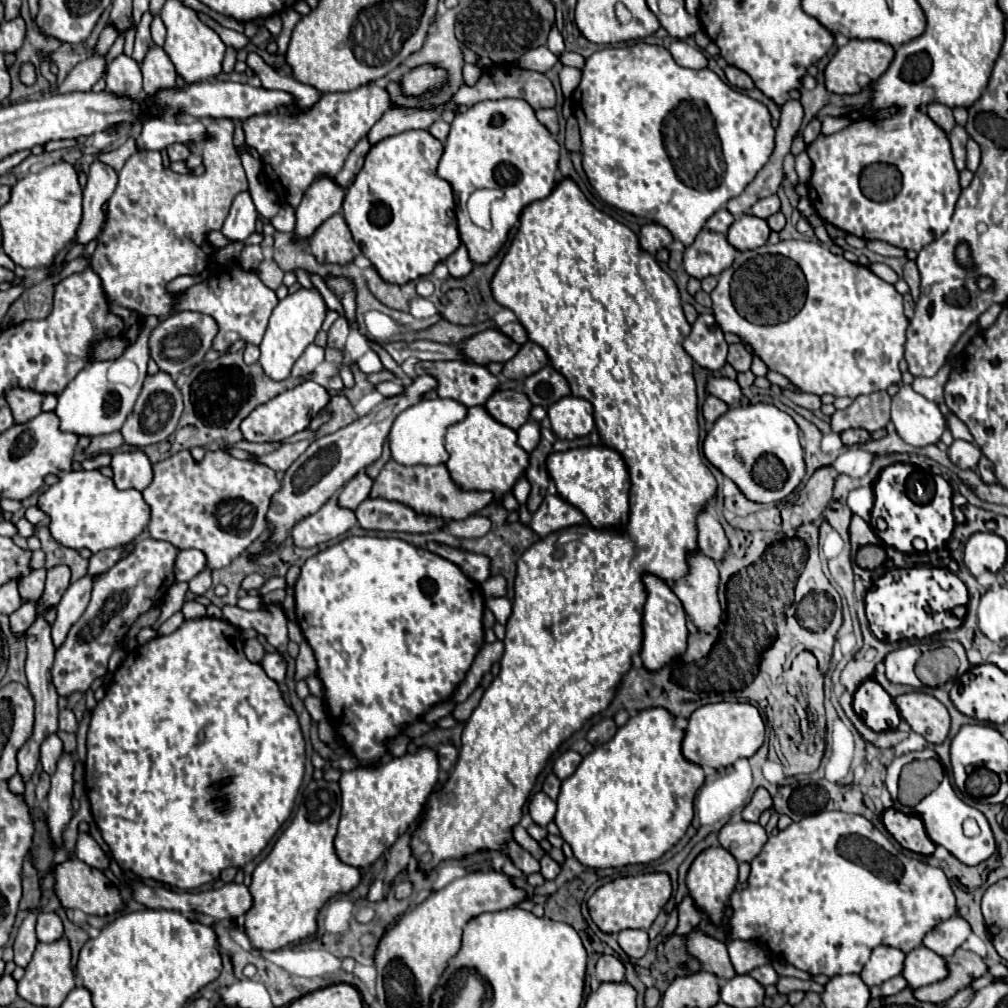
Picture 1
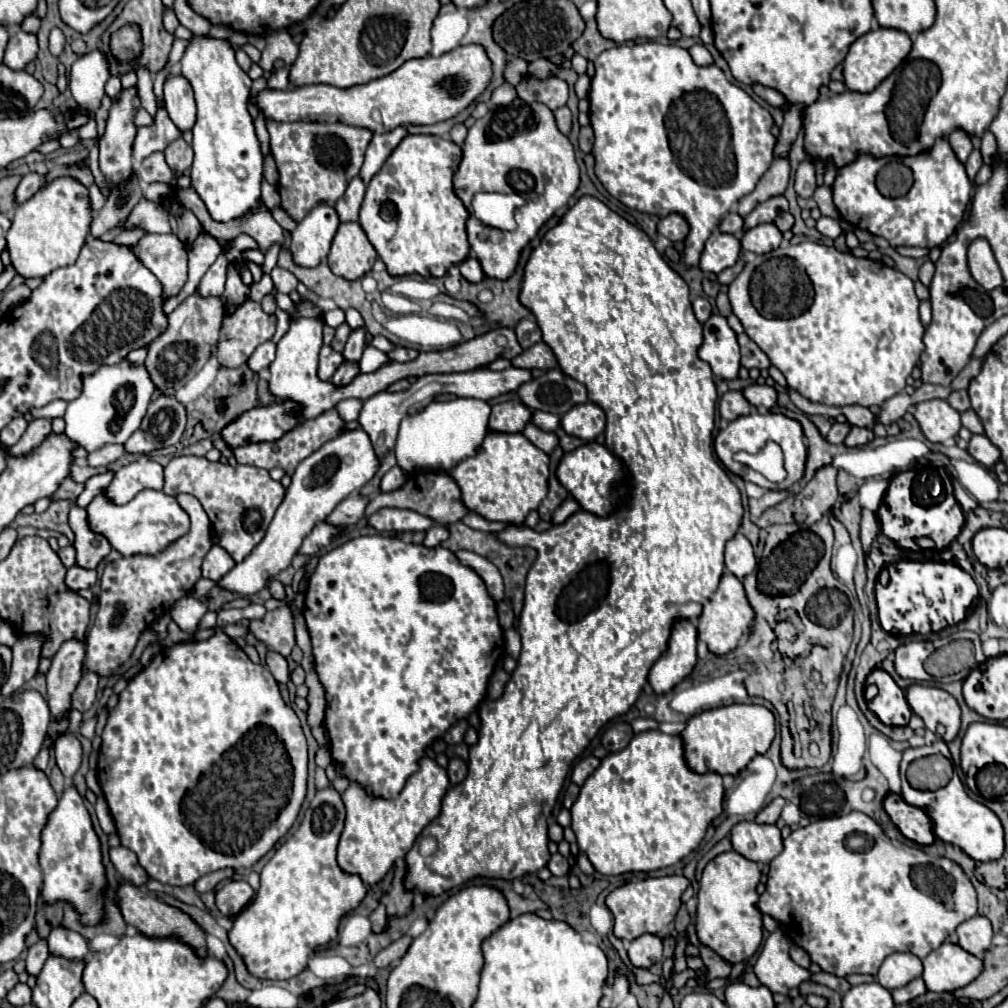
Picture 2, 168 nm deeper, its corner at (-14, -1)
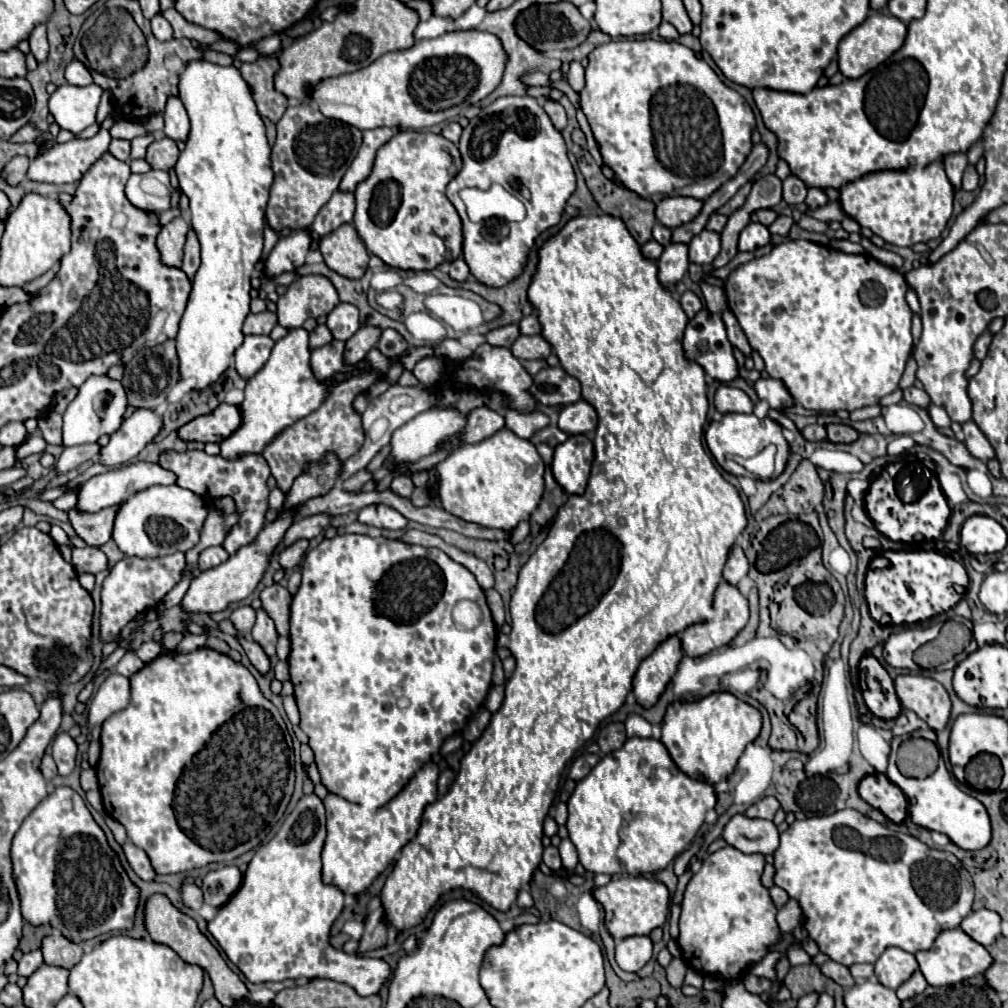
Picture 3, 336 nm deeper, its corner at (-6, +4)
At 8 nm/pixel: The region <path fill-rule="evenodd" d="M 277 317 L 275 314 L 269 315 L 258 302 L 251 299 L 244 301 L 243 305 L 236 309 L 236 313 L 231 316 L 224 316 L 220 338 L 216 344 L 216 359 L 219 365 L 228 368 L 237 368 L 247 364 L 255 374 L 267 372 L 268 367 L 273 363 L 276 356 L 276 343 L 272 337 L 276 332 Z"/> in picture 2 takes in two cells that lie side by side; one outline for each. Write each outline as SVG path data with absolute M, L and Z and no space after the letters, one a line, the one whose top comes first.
M251 299L244 301L243 305L236 309L236 313L231 314L231 316L224 316L220 338L218 338L218 344L215 346L217 362L219 365L228 368L237 368L246 364L257 346L272 340L276 332L276 325L277 317L275 314L267 314L261 309L260 303Z
M272 340L265 341L257 346L255 351L250 355L249 360L246 361L247 366L255 374L263 374L261 371L267 372L268 367L271 366L276 356L276 343Z

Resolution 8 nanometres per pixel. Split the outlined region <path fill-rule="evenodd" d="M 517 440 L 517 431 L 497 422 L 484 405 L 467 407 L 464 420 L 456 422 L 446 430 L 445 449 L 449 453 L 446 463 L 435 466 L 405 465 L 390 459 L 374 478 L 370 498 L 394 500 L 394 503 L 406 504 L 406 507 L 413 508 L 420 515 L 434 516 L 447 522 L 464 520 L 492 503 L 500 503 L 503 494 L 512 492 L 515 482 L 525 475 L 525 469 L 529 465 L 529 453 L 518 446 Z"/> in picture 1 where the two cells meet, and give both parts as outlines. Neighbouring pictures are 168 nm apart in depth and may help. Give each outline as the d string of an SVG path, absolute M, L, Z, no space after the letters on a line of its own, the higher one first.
M484 405L467 407L464 420L449 426L445 434L445 449L449 453L446 462L449 474L455 483L463 490L491 491L495 496L494 503L500 503L500 499L506 492L512 492L512 488L522 476L529 465L529 453L525 452L517 443L517 431L505 424L497 422L489 415Z
M390 459L381 472L374 478L370 498L394 500L394 503L406 504L420 515L430 515L445 521L464 520L476 512L494 503L495 496L491 491L463 490L453 481L446 463L435 466L398 464Z

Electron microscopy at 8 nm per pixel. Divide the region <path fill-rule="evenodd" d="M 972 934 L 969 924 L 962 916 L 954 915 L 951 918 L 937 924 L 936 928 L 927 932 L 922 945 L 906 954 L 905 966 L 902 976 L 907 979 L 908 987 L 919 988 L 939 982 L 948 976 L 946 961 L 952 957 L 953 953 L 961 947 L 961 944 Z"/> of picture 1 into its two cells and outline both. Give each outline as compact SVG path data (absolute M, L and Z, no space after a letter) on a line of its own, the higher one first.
M954 915L927 932L922 945L948 960L970 934L968 922L962 916Z
M924 945L906 954L902 976L907 979L908 987L919 988L939 982L948 976L946 959Z

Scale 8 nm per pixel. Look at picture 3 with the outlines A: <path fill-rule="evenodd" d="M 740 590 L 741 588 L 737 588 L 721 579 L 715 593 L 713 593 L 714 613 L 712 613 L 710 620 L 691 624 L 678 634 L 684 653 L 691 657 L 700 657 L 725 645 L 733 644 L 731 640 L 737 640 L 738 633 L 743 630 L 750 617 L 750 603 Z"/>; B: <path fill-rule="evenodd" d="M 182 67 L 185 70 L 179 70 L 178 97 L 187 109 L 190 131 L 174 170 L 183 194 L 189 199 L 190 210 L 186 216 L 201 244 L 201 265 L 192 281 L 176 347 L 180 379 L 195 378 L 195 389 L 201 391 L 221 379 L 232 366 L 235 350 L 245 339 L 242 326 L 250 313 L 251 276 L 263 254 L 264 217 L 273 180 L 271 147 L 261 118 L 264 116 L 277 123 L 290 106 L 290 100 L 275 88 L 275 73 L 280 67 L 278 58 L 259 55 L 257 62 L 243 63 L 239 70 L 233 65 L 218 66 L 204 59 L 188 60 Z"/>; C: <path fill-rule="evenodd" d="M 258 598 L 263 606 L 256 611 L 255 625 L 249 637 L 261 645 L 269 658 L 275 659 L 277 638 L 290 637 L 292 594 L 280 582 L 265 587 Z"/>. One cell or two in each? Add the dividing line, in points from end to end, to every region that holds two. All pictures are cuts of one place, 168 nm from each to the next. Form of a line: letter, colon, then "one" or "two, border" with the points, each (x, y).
A: one
B: two, border (240, 69), (240, 74), (249, 86), (257, 112), (261, 117)
C: two, border (262, 607), (274, 621), (278, 636)

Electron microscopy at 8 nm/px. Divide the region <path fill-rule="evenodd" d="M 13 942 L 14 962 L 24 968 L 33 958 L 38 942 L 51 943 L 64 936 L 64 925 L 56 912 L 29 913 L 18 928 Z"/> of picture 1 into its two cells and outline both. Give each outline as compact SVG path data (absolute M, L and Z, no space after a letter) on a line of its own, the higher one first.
M40 911L36 919L36 936L38 942L51 943L59 940L64 936L64 925L61 917L53 911Z
M29 913L19 926L17 936L13 942L14 962L16 966L24 968L33 958L38 939L36 936L36 919L38 913Z

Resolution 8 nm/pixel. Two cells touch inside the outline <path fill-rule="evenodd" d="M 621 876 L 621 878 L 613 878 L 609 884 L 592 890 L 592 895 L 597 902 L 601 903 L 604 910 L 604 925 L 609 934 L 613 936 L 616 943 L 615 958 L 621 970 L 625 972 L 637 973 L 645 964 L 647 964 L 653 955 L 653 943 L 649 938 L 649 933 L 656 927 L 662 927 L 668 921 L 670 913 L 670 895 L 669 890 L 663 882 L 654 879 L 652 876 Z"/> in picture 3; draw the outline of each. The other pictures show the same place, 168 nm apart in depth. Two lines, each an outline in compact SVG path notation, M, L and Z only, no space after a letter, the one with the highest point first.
M621 876L613 878L609 884L592 890L592 895L604 910L604 925L617 941L629 936L649 935L656 927L668 921L670 913L669 890L663 882L652 876Z
M635 935L617 941L615 958L621 970L637 973L653 955L653 943L648 935Z

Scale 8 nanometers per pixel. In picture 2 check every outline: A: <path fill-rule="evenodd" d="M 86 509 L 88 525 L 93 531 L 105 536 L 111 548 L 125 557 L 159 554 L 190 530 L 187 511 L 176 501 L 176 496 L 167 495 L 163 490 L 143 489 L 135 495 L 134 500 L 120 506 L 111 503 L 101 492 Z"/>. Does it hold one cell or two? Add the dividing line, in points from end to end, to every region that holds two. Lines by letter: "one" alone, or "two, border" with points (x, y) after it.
A: one

